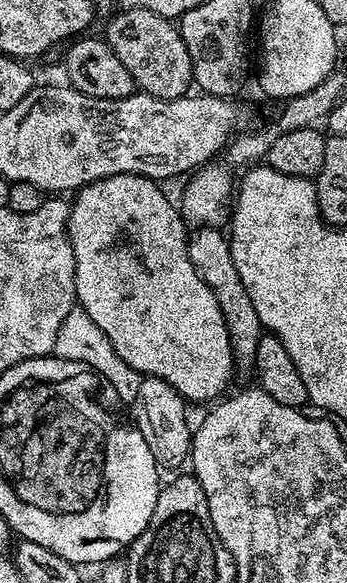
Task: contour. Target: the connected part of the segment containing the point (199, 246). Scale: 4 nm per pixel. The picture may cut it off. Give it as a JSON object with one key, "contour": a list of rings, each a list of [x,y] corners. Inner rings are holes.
{"contour":[[[212,225],[194,229],[189,234],[189,255],[191,264],[195,264],[195,272],[199,272],[201,279],[211,288],[219,300],[219,308],[223,312],[223,320],[227,324],[227,332],[233,349],[233,360],[238,371],[252,371],[255,360],[257,341],[261,339],[263,327],[239,274],[235,272],[235,264],[231,260],[229,239],[224,233]]]}

